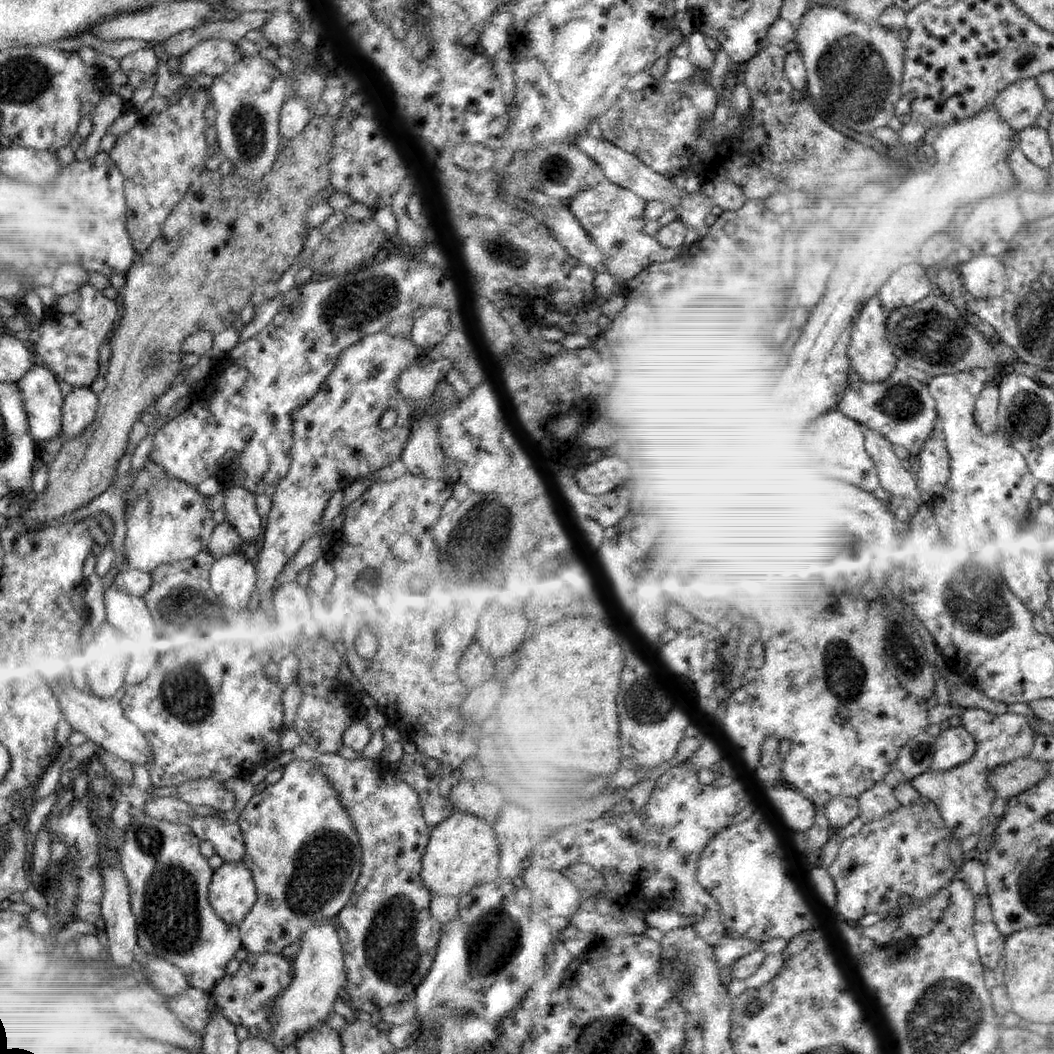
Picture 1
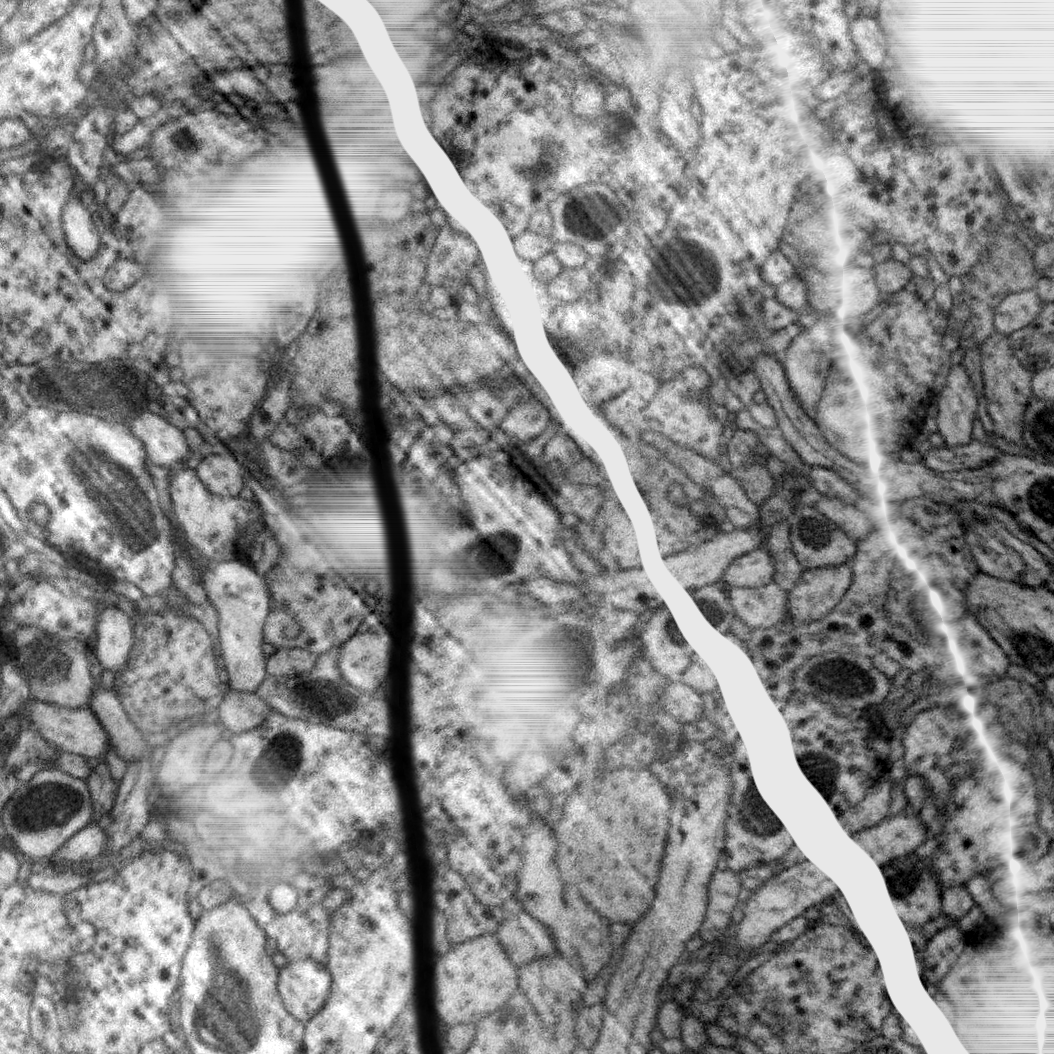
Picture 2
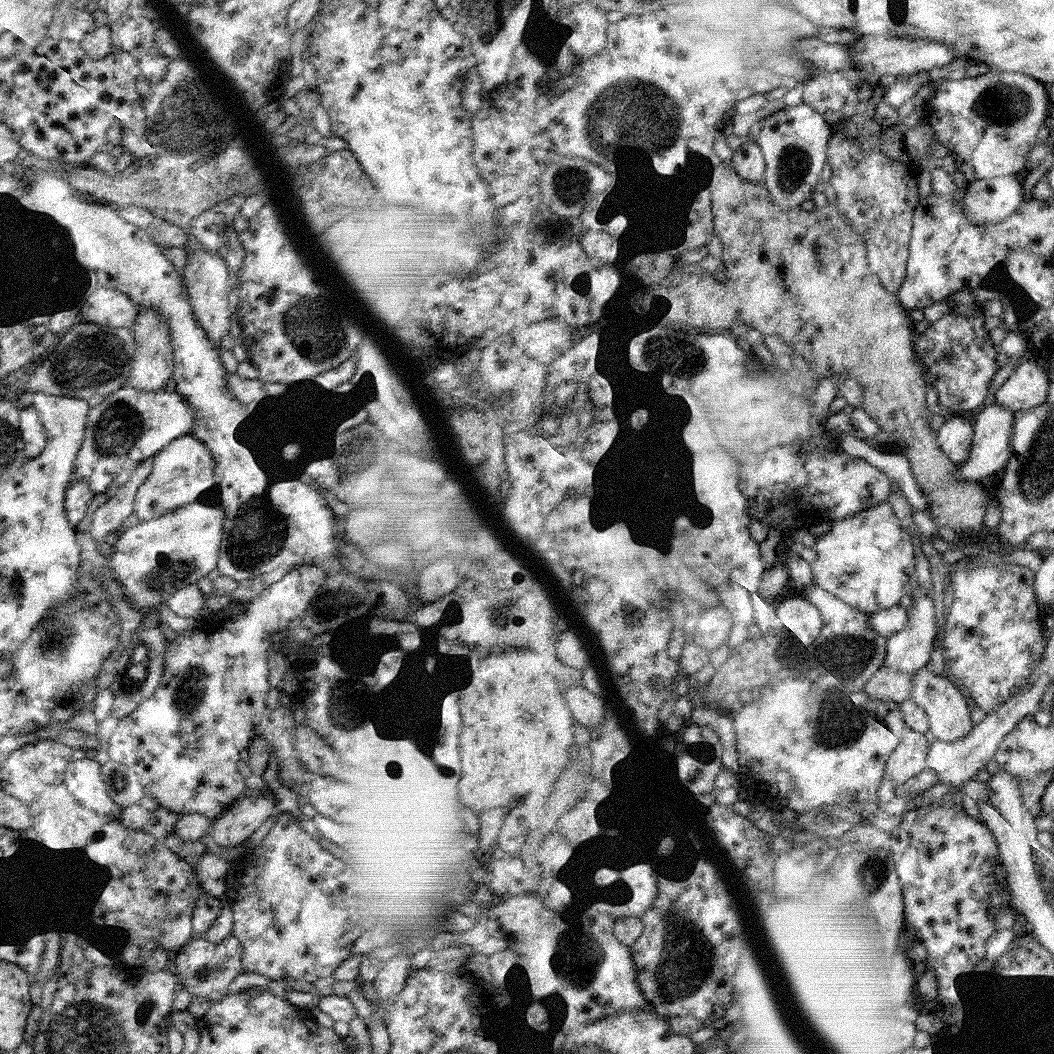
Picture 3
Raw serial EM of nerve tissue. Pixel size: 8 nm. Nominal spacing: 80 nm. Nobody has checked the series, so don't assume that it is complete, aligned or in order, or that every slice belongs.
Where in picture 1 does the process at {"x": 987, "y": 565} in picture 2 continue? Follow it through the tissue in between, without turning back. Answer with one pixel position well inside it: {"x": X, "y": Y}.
{"x": 834, "y": 446}

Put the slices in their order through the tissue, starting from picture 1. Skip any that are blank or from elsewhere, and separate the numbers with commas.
1, 3, 2

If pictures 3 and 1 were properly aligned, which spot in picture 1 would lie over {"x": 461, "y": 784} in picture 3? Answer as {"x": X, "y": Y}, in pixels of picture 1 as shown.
{"x": 617, "y": 756}

